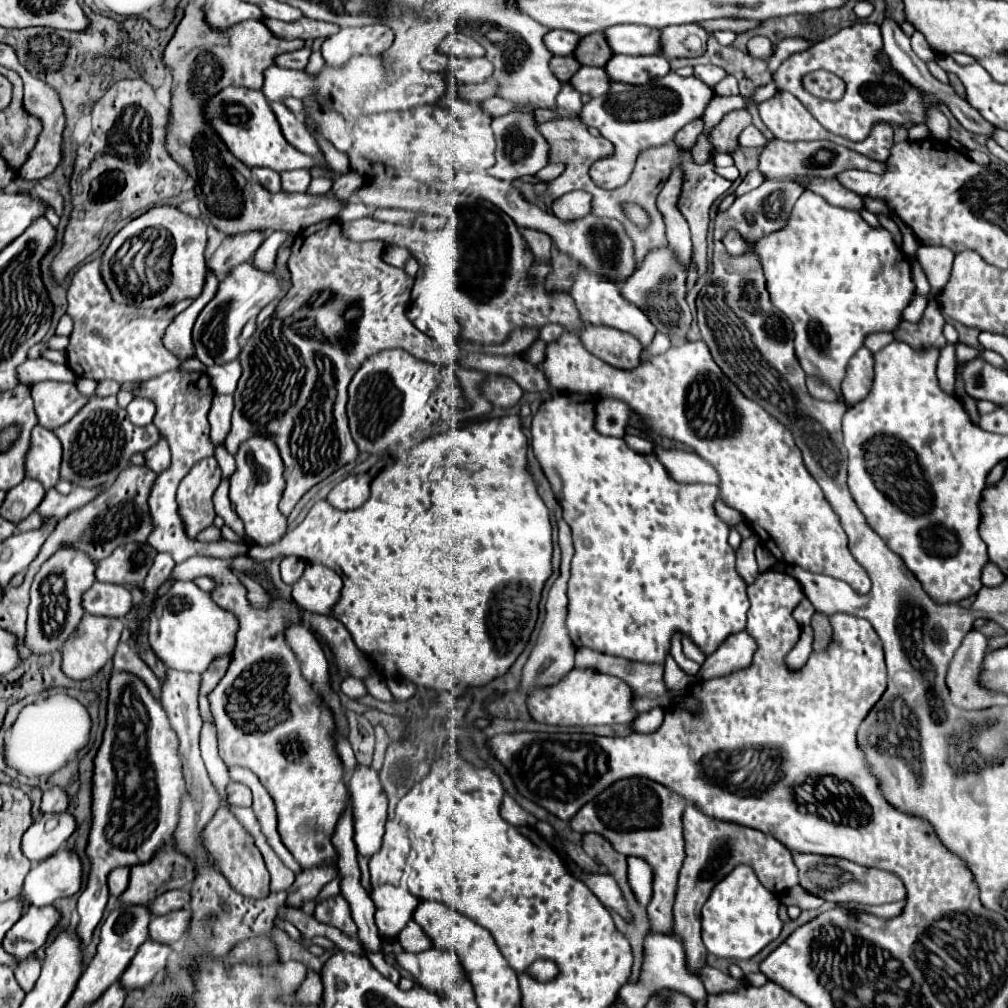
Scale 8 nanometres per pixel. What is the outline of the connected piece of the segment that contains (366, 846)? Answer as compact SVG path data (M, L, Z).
M357 766L349 780L349 804L353 810L353 828L355 828L355 844L357 850L365 856L373 856L381 848L381 838L383 838L383 826L387 820L387 796L379 784L379 774L373 768L367 766Z

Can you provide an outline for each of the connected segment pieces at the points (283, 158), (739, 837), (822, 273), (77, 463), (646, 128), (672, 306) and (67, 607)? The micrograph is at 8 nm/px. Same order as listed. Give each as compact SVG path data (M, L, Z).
M225 88L217 96L213 96L207 104L207 120L215 128L215 132L221 136L221 140L227 144L227 148L249 168L271 168L275 172L285 170L297 170L297 168L315 168L321 166L331 172L327 164L321 160L307 156L299 150L295 150L281 134L281 126L267 102L267 98L259 90L249 88Z
M687 804L683 814L683 828L685 828L687 858L679 872L677 898L673 904L673 936L683 942L687 968L691 968L695 976L699 976L699 968L707 964L705 960L707 950L705 950L705 944L701 942L701 908L707 896L711 894L711 888L719 880L723 880L737 864L751 866L759 882L773 894L781 894L797 886L799 880L797 880L797 868L793 864L789 850L769 834L763 834L759 830L753 830L735 822L715 820L703 814L695 804Z
M805 190L795 202L791 218L783 230L759 238L753 246L737 230L729 230L723 244L731 256L743 256L749 250L757 254L773 306L793 322L795 352L805 374L827 380L835 390L841 388L845 368L851 356L863 346L863 340L873 332L893 332L903 322L903 310L915 298L909 258L895 244L891 232L869 226L859 212L831 206L809 190Z
M93 396L67 424L59 426L55 434L63 444L63 460L59 468L61 478L69 480L73 486L85 488L111 486L113 474L127 468L129 456L149 450L159 440L159 430L153 424L139 428L129 422L127 410L117 404L117 396Z
M669 72L665 78L655 78L649 84L625 84L613 80L613 94L603 94L591 98L581 110L581 122L585 126L595 126L601 136L613 142L615 152L609 158L597 160L589 170L593 182L601 188L617 188L627 182L635 158L639 152L661 146L691 120L701 118L709 100L713 98L713 88L703 84L699 78L683 78L675 72Z
M669 246L653 248L653 252L647 252L635 274L621 284L621 292L625 300L639 306L647 314L647 318L655 324L659 332L667 334L675 342L681 342L685 340L685 334L693 320L689 306L685 302L685 292L687 292L685 278L687 278L687 270L683 268L683 264L679 264L675 252L671 252Z
M73 548L57 550L41 566L31 586L31 604L29 604L27 634L25 634L25 644L31 654L43 656L43 654L61 650L61 646L67 642L67 636L75 632L75 628L79 626L79 620L85 614L81 606L83 592L87 592L87 588L91 588L93 582L95 582L93 560L83 552L75 552Z

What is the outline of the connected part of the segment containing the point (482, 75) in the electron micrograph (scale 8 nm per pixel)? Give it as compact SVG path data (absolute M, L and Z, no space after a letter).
M455 58L451 62L451 72L461 84L475 84L491 76L493 64L487 58Z

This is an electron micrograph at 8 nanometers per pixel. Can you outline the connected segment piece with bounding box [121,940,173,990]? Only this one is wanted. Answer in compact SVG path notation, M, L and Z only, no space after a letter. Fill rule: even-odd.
M147 940L139 952L135 954L135 958L131 960L131 964L127 966L127 970L121 976L121 984L127 990L133 988L145 988L157 972L161 972L167 966L167 960L171 956L171 948L167 944L159 944L155 940Z

